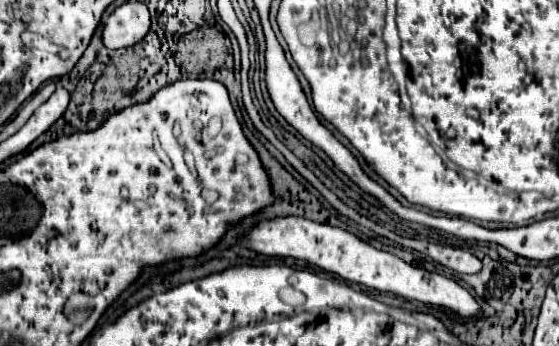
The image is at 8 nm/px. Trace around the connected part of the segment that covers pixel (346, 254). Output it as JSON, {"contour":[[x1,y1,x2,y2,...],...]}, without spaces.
{"contour":[[277,218,269,222,261,222,251,234,249,234,249,248,267,254,267,256,291,256,305,260,309,264,315,264,320,269,337,274,346,282,363,284,369,288,375,288,379,292,392,293,407,300,425,302,437,308,451,308,463,318,477,316,479,304,477,300,455,280,445,278,437,272,429,272,425,268,413,266,389,252,377,250,371,244,363,242,355,234,329,226,329,224,317,224,305,218]]}

